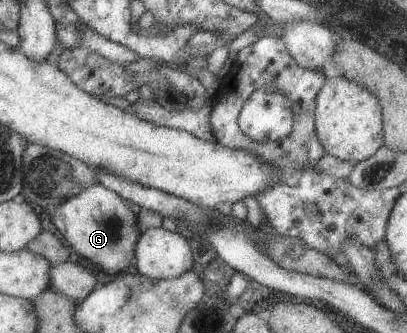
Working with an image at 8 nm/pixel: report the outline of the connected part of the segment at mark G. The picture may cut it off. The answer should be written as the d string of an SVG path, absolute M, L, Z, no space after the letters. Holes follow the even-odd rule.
M99 182L87 186L76 196L66 199L54 210L54 226L70 244L74 257L90 260L106 274L132 271L135 264L135 246L139 238L137 215L113 190ZM130 268L130 270L128 270Z

